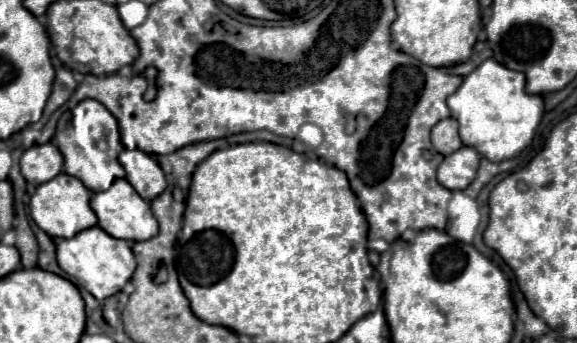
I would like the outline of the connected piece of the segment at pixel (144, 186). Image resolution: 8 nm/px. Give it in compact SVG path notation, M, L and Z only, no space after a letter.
M124 149L118 155L118 161L126 169L126 179L130 181L130 185L134 185L134 189L142 199L152 201L166 189L166 179L162 169L148 153L142 153L140 149L134 151Z

